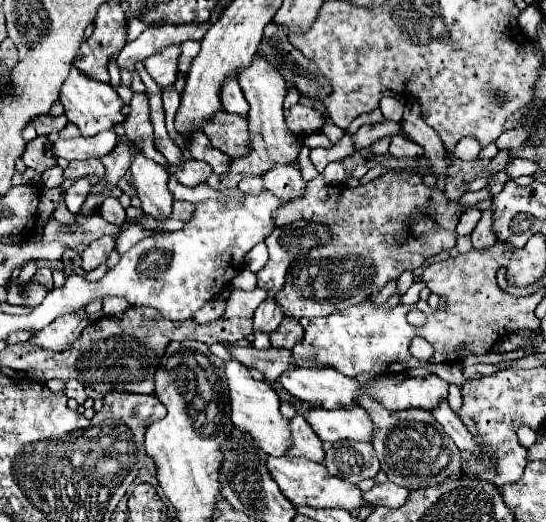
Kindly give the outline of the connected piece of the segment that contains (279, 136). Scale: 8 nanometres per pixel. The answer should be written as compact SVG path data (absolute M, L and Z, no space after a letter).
M256 53L252 57L252 63L238 73L238 83L242 87L242 93L246 101L250 103L250 113L248 113L248 125L250 125L250 137L252 145L250 151L242 159L234 159L228 167L228 175L220 177L220 183L224 187L236 187L242 179L242 173L254 173L262 175L264 171L272 169L276 163L292 163L302 147L302 141L286 131L284 115L282 115L282 105L286 97L286 81L280 75L280 71L264 57L264 53Z

